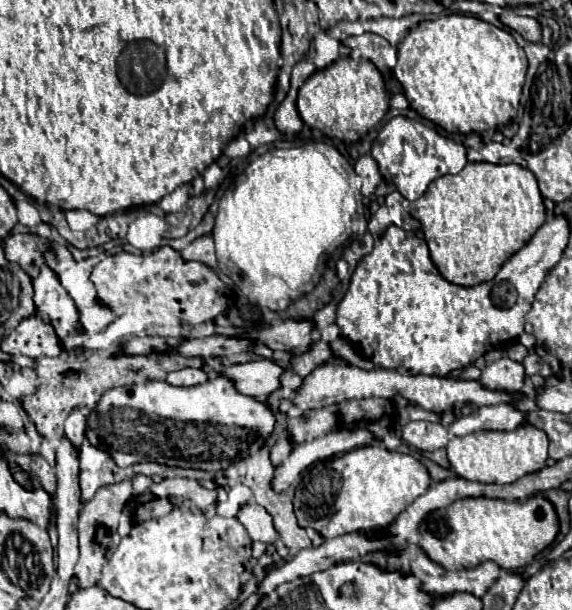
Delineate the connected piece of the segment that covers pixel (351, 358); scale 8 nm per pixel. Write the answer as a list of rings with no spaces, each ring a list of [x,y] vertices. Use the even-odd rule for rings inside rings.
[[[335,340],[335,342],[331,342],[331,346],[333,346],[333,352],[335,352],[335,356],[337,358],[341,358],[341,360],[345,360],[347,364],[353,364],[353,366],[357,366],[357,368],[365,368],[365,370],[371,370],[373,368],[373,362],[371,360],[363,360],[355,350],[353,350],[353,346],[347,342],[347,340]]]

